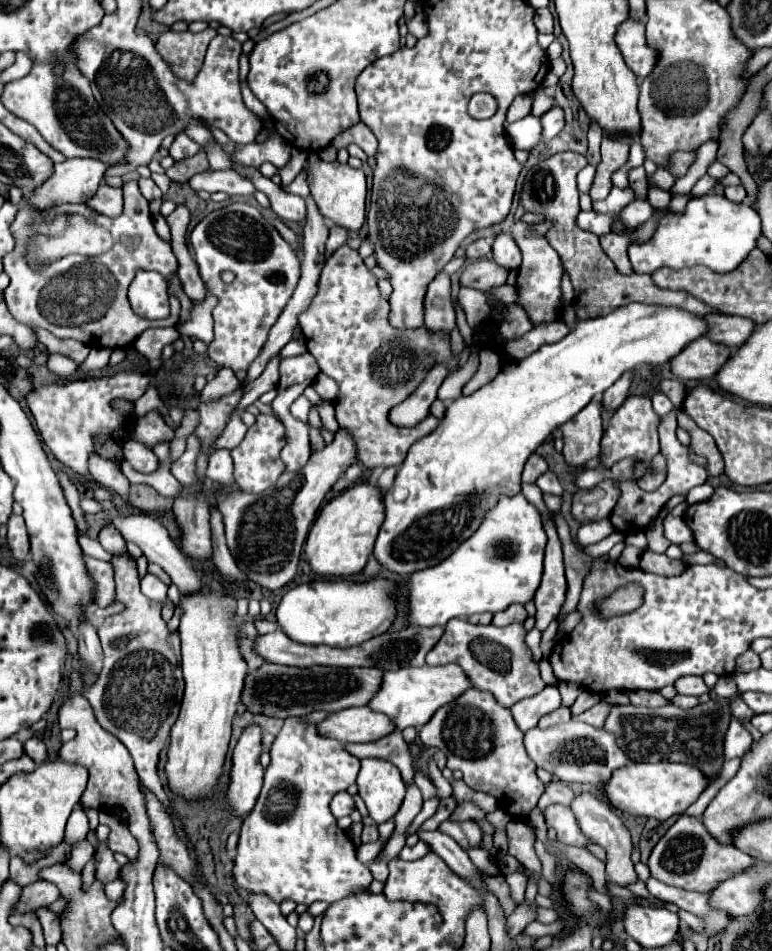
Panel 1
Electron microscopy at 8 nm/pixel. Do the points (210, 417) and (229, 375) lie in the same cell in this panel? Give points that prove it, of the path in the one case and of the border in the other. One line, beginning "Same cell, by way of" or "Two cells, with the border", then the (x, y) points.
Two cells, with the border (197, 402), (207, 403), (213, 400), (220, 400), (221, 398), (228, 396), (229, 394), (233, 394), (233, 392), (236, 392), (241, 387)

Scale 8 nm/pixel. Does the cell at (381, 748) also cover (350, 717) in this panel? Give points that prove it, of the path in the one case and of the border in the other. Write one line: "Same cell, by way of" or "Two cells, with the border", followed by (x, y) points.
Two cells, with the border (343, 743), (374, 742), (375, 740), (380, 740), (381, 738), (387, 737), (389, 734), (395, 733), (396, 731)

